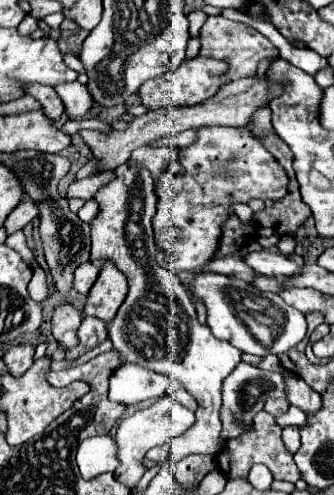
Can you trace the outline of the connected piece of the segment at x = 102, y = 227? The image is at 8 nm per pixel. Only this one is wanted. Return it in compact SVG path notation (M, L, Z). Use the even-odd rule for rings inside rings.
M128 161L124 165L120 165L116 169L116 177L114 181L110 181L108 185L100 187L98 193L94 195L94 199L100 203L100 211L98 217L90 223L90 235L92 235L92 261L94 259L110 259L116 263L116 267L128 277L130 283L130 291L128 297L124 299L124 303L120 305L116 317L108 323L108 331L110 331L110 341L114 345L114 349L124 357L124 361L128 363L136 363L142 365L150 371L158 371L164 373L168 377L174 377L182 383L184 389L188 389L188 393L198 401L198 409L196 409L196 423L188 429L188 433L176 437L168 449L168 459L166 465L174 469L174 465L178 463L178 459L184 459L192 453L208 453L208 455L216 455L222 447L222 421L220 421L220 407L222 407L222 381L234 371L234 367L242 361L242 351L228 345L228 341L220 341L212 335L210 327L206 323L198 321L194 303L188 295L188 291L184 289L184 285L180 283L180 279L176 277L176 273L172 273L170 269L160 267L154 257L156 257L156 243L154 243L154 231L152 231L152 217L156 213L156 193L154 193L154 179L150 177L150 173L140 167L134 161ZM146 291L154 291L158 293L156 301L150 301L144 297Z

